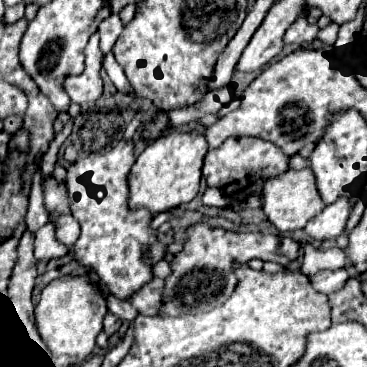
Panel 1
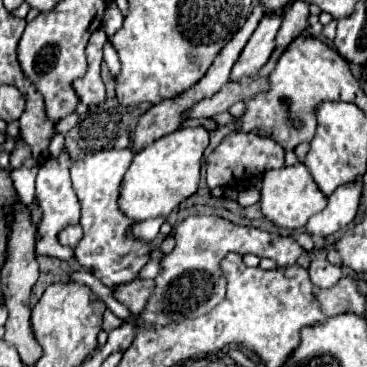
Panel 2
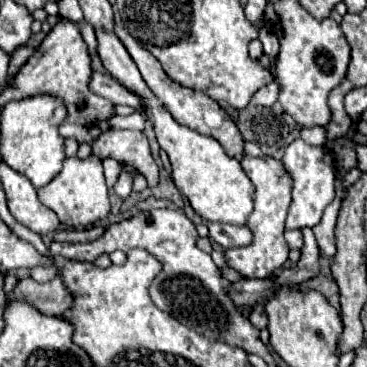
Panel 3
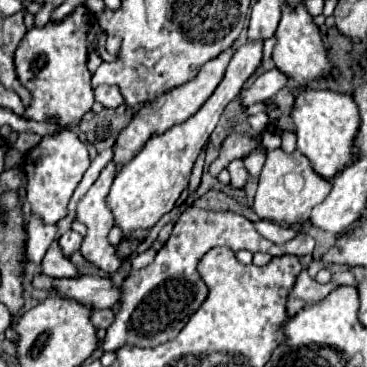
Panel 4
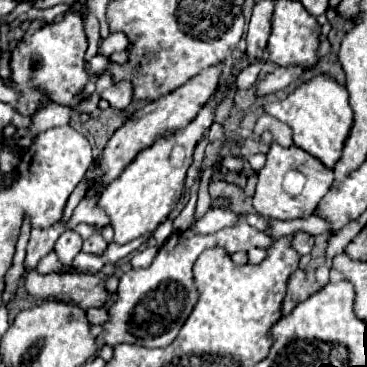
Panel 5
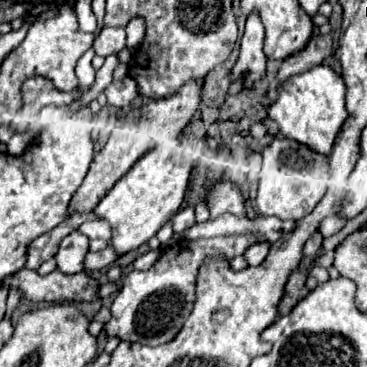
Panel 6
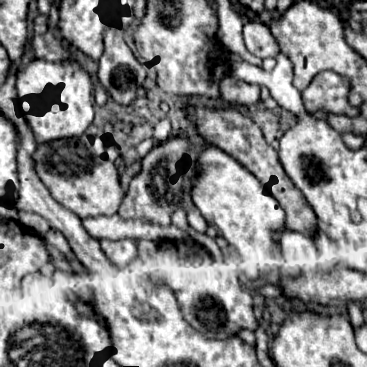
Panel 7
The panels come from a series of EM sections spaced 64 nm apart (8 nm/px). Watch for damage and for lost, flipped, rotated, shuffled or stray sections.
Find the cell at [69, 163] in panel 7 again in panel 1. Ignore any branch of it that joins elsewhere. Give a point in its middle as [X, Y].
[290, 201]

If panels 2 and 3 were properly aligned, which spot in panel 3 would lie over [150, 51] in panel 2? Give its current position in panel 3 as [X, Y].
[216, 51]

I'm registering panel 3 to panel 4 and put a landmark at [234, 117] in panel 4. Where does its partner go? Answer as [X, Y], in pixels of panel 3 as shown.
[132, 117]

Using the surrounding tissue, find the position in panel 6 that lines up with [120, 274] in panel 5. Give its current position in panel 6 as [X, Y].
[124, 275]

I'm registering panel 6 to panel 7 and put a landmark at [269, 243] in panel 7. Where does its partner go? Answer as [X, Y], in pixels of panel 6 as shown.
[105, 243]

